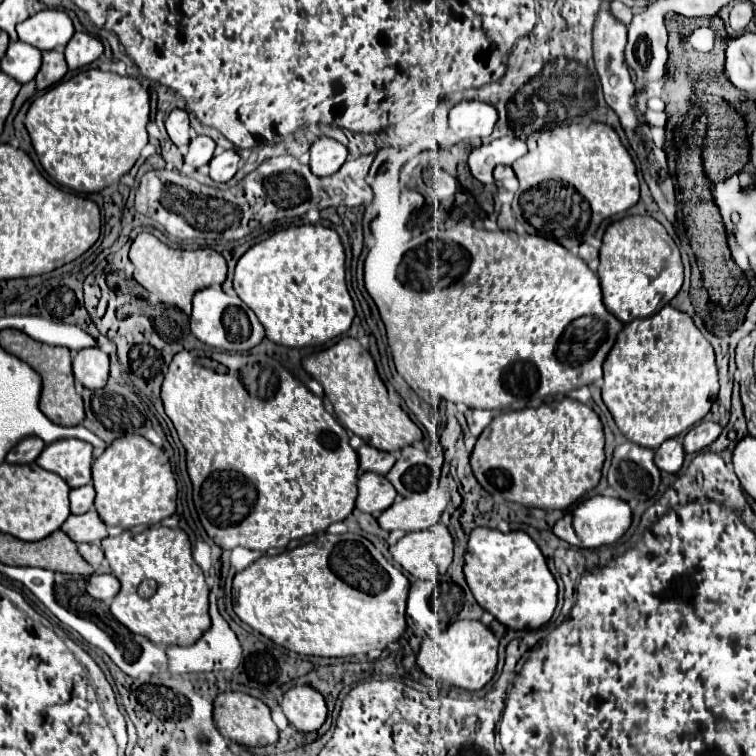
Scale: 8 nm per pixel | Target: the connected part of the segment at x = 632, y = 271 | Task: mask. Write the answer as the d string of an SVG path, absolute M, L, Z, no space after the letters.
M629 215L607 227L601 245L599 279L605 307L623 323L663 309L683 285L683 261L674 240L653 217Z

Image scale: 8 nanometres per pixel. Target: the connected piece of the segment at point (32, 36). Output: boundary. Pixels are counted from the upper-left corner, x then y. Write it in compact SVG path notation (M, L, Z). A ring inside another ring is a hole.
M43 9L17 25L19 39L41 51L65 47L73 33L73 21L61 9Z

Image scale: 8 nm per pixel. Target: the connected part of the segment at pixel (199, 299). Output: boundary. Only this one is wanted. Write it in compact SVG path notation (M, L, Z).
M209 287L195 293L191 333L205 345L225 351L249 351L255 345L259 345L265 337L265 329L259 323L257 315L237 295L227 295L221 287Z

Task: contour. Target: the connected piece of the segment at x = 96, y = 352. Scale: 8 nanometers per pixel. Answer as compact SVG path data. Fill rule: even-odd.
M89 347L77 353L73 359L75 379L83 383L87 389L103 389L109 377L109 355L99 347Z

